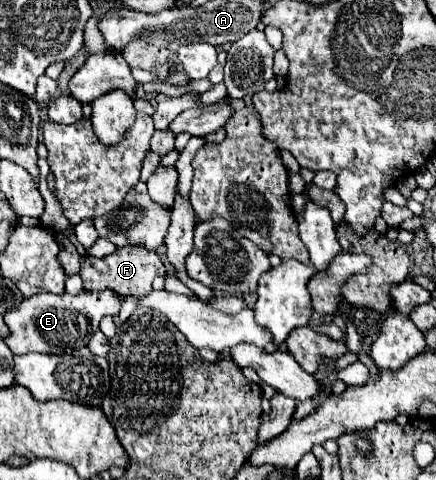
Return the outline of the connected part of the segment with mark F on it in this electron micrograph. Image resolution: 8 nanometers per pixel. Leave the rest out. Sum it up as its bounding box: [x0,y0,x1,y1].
[81,246,165,296]

